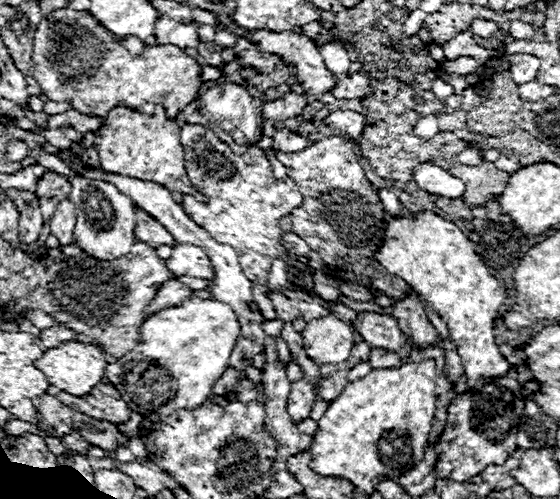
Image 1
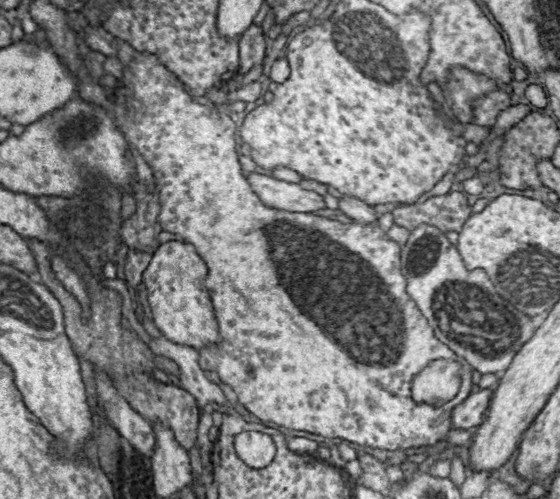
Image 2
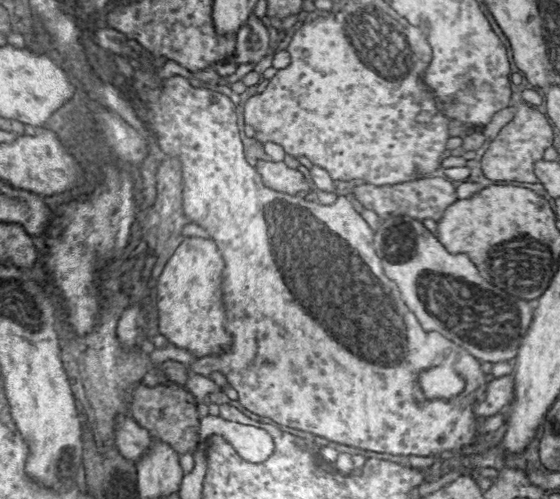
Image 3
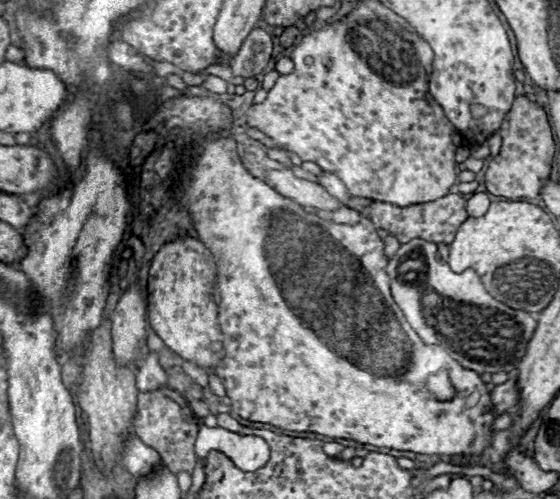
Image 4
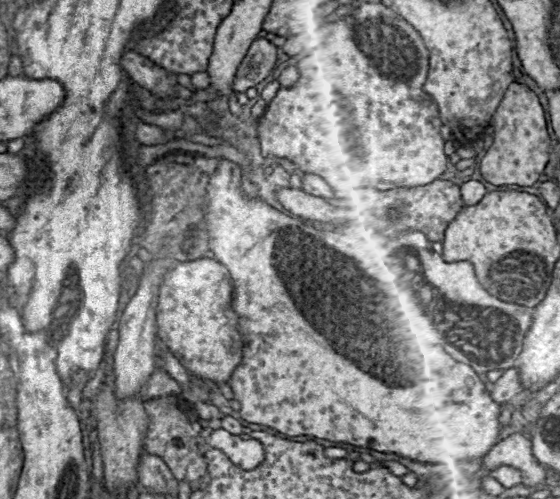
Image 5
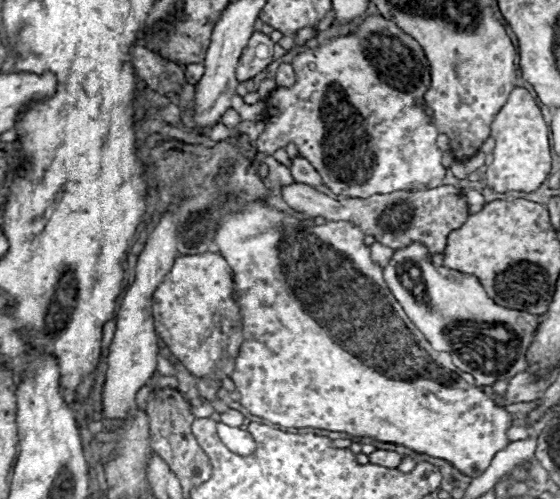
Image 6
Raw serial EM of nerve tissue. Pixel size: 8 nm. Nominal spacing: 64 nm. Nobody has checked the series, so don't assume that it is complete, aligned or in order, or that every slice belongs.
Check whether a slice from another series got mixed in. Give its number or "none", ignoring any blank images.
1

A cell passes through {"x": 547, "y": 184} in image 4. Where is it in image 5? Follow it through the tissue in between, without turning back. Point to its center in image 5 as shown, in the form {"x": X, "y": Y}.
{"x": 550, "y": 191}

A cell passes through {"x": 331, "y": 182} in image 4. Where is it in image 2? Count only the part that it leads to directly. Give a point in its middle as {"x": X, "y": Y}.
{"x": 363, "y": 213}

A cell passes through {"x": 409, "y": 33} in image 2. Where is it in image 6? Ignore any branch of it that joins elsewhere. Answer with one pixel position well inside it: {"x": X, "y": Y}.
{"x": 357, "y": 112}

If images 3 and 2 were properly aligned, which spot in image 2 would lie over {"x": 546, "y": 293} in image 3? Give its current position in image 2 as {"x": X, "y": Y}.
{"x": 557, "y": 306}

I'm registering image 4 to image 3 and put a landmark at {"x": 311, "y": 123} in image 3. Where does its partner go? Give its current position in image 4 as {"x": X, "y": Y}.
{"x": 325, "y": 133}

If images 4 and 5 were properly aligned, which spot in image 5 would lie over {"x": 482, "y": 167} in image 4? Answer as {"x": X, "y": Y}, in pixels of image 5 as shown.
{"x": 477, "y": 155}

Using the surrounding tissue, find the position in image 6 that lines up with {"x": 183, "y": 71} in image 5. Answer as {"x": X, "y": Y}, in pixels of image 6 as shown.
{"x": 181, "y": 63}

